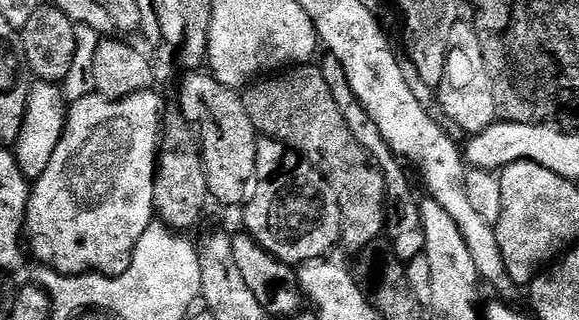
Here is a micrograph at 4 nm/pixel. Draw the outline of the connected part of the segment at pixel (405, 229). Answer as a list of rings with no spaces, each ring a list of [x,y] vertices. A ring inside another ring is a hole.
[[[326,55],[319,68],[323,72],[324,80],[331,88],[335,104],[339,105],[339,110],[343,112],[347,126],[351,129],[351,134],[359,144],[373,157],[378,168],[385,177],[385,196],[387,199],[387,217],[385,219],[385,234],[389,238],[389,246],[393,249],[392,257],[400,260],[402,263],[409,263],[412,258],[424,254],[425,252],[425,229],[421,219],[421,202],[419,198],[413,195],[413,186],[409,183],[409,178],[405,175],[406,167],[402,159],[398,158],[386,141],[383,140],[383,134],[377,127],[375,120],[363,108],[362,102],[351,91],[351,86],[347,83],[346,70],[340,64],[339,60],[332,55]],[[402,166],[402,167],[401,167]]]

